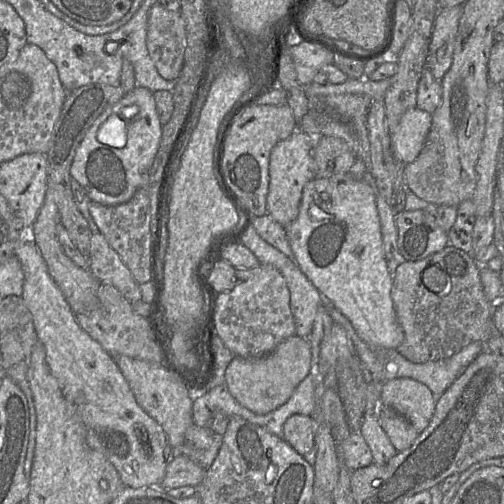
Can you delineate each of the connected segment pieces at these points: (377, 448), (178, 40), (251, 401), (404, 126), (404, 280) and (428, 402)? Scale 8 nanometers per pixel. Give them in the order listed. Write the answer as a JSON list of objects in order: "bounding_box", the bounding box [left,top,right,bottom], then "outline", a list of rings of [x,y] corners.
[{"bounding_box":[359,411,398,464],"outline":[[[366,411],[364,413],[359,433],[369,446],[375,464],[386,464],[397,454],[398,451],[378,421],[377,411]]]},{"bounding_box":[146,4,185,81],"outline":[[[154,4],[148,14],[146,46],[161,77],[176,81],[185,51],[185,24],[180,12]]]},{"bounding_box":[225,336,313,415],"outline":[[[292,336],[261,358],[235,357],[228,365],[225,380],[235,400],[255,414],[264,415],[285,404],[297,386],[313,371],[310,343]]]},{"bounding_box":[391,107,432,164],"outline":[[[414,107],[406,111],[391,134],[391,147],[395,157],[405,164],[420,154],[432,125],[432,114]]]},{"bounding_box":[391,246,494,363],"outline":[[[446,246],[419,261],[405,261],[393,274],[391,297],[399,324],[404,331],[404,341],[396,349],[413,363],[425,363],[450,358],[472,342],[486,343],[491,332],[494,303],[485,295],[479,264],[472,254]]]},{"bounding_box":[381,378,435,433],"outline":[[[399,378],[382,384],[381,406],[400,414],[422,433],[434,415],[435,397],[425,384]]]}]

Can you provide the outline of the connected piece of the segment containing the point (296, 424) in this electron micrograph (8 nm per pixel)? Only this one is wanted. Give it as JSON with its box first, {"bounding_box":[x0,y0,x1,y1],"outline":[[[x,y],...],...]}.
{"bounding_box":[283,414,317,456],"outline":[[[295,414],[283,426],[283,440],[304,456],[315,446],[317,423],[312,415]]]}

